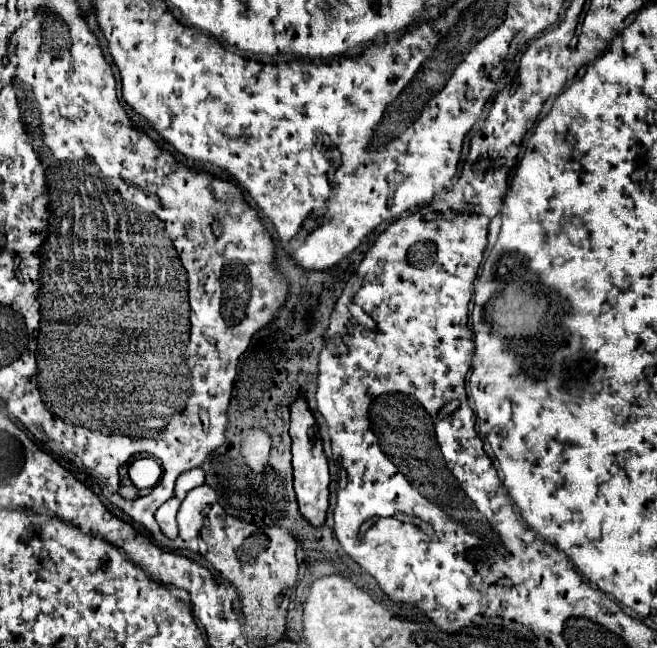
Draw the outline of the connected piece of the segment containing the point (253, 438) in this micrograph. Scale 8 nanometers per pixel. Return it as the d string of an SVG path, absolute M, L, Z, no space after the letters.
M249 428L243 432L243 444L241 444L241 454L253 472L261 472L263 466L269 460L269 450L271 450L271 438L259 430L259 428Z

